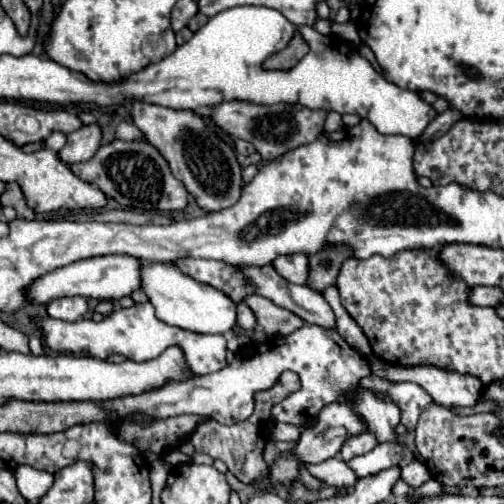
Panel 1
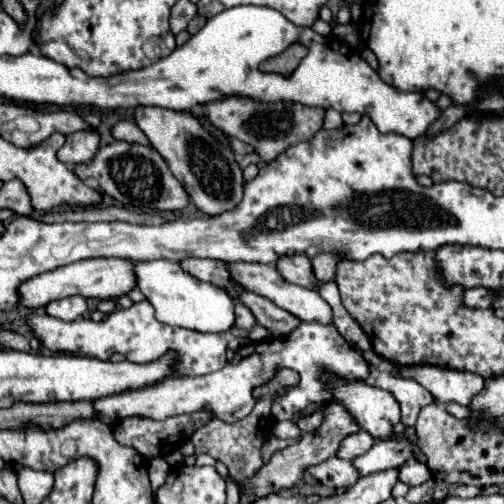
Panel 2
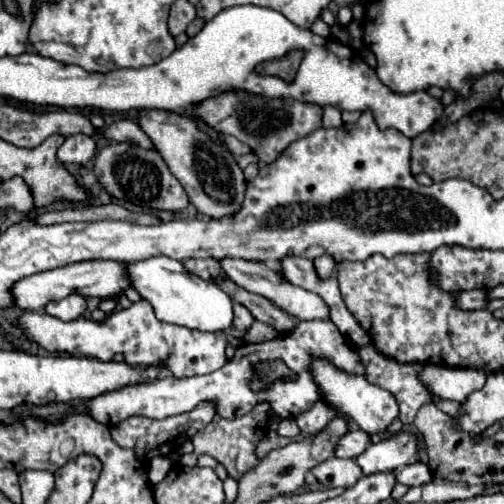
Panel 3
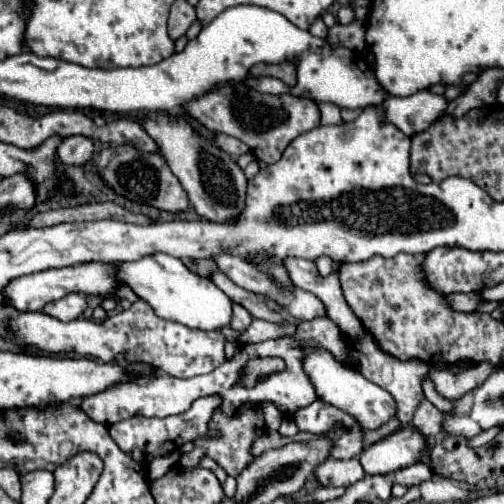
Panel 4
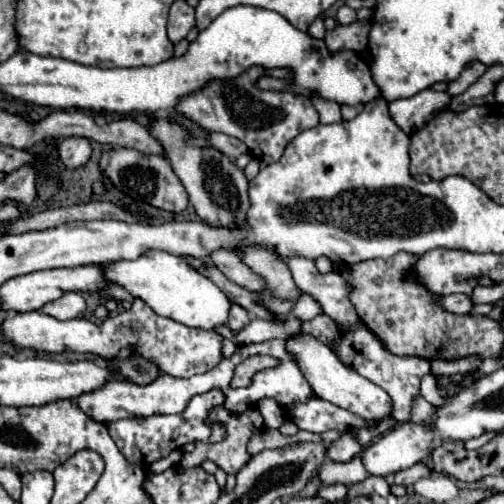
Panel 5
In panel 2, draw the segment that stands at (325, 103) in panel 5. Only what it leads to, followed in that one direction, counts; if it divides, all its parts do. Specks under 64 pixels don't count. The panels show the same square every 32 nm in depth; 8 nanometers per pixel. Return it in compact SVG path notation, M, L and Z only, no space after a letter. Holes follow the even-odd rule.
M326 110L326 118L324 118L324 128L326 130L336 130L342 126L342 118L340 118L340 112L336 110Z

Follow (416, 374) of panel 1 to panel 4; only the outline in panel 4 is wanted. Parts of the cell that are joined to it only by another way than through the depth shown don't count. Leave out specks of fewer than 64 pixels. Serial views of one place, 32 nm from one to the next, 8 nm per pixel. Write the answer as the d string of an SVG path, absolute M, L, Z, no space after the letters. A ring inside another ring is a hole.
M480 364L480 366L470 366L462 372L450 372L450 370L438 370L430 366L428 378L434 382L434 388L440 396L448 400L460 400L464 394L470 390L482 386L482 382L492 374L492 364Z

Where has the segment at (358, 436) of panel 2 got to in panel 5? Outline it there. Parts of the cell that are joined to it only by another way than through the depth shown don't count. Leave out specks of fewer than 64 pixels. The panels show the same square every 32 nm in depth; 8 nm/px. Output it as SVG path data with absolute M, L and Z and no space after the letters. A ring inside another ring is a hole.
M348 430L344 432L336 442L330 444L328 448L328 458L330 460L352 460L354 456L358 456L362 452L362 446L358 442L358 436L356 436L356 430Z

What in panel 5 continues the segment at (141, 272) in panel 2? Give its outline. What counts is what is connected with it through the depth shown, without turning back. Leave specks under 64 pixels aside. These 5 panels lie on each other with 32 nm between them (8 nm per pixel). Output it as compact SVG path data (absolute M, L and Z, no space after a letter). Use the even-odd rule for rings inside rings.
M146 252L138 260L118 260L106 264L104 270L112 284L118 284L136 298L144 300L158 316L200 330L214 330L228 322L232 302L226 298L226 294L216 288L210 278L202 276L178 256L168 252Z

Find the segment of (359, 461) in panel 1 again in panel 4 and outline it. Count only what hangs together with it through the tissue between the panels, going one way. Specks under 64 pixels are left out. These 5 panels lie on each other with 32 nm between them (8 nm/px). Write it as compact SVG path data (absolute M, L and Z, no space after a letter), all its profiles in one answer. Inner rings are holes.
M400 428L388 438L364 448L360 464L366 474L392 474L420 460L426 446L424 436L414 428Z

